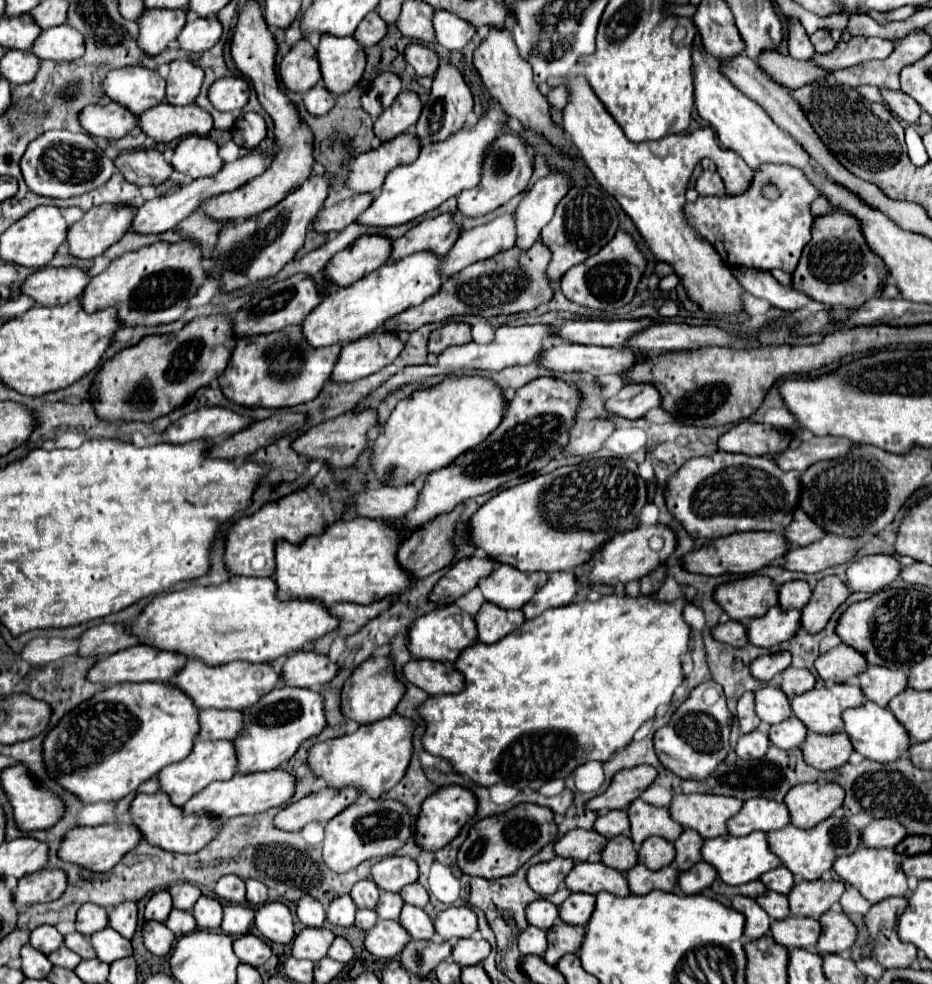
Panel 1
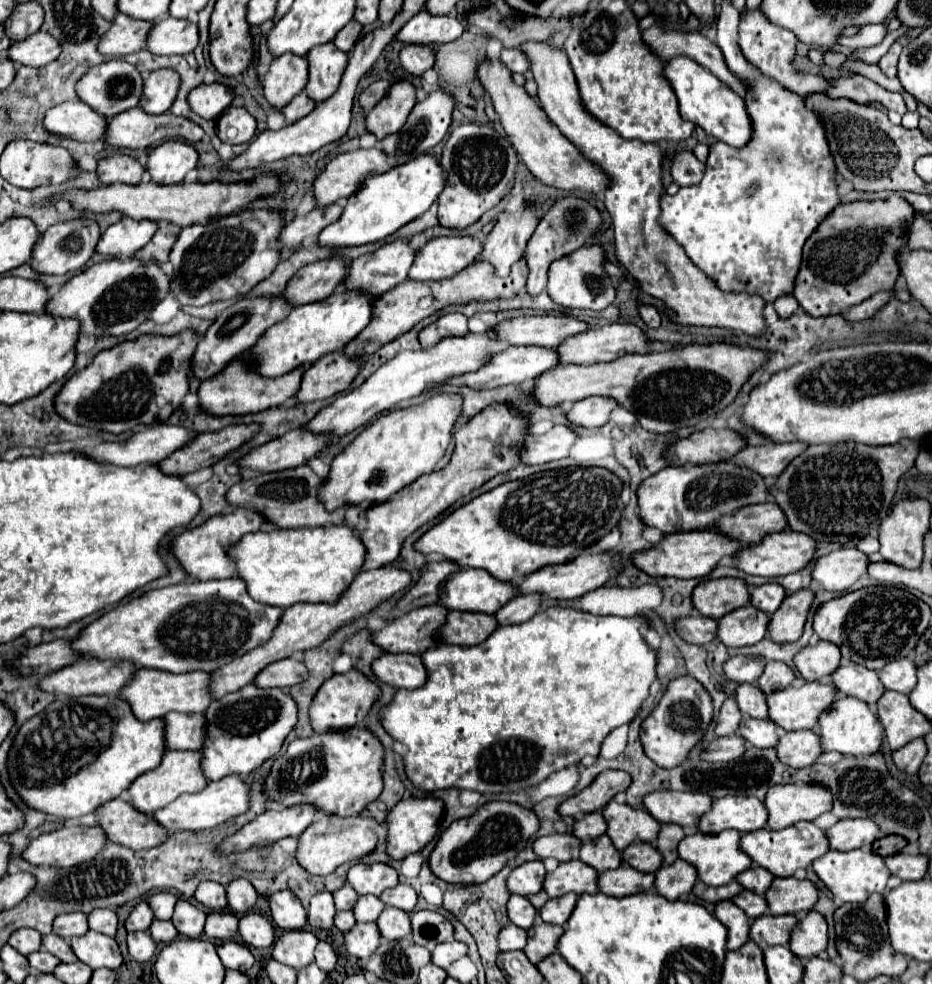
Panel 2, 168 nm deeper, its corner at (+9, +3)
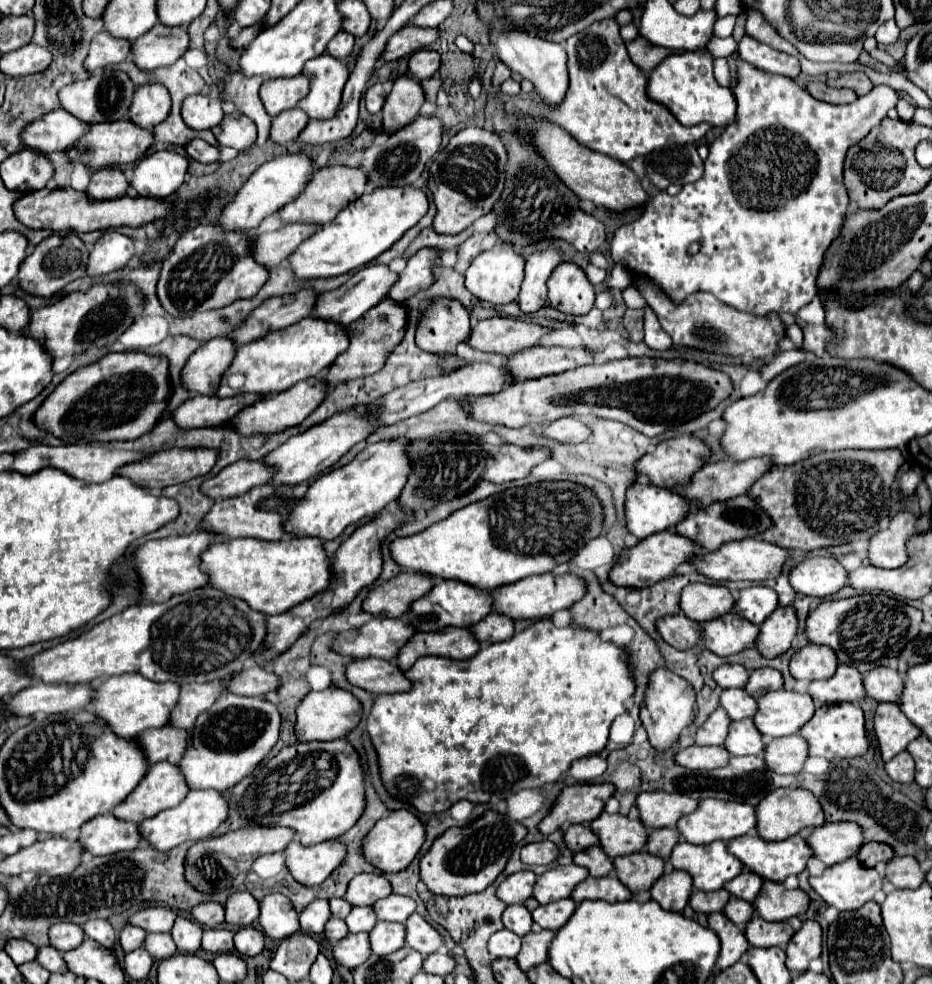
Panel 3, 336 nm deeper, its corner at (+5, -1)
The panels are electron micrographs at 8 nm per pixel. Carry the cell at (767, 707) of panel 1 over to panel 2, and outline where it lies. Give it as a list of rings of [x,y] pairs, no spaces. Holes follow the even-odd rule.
[[[741,683],[735,689],[735,701],[739,705],[739,711],[743,713],[743,717],[753,717],[753,719],[763,719],[765,717],[765,693],[759,691],[755,685],[751,683]]]

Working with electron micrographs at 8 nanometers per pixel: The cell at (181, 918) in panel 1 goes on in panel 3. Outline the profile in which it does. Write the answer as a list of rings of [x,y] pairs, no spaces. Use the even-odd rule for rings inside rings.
[[[147,933],[143,947],[153,955],[155,961],[167,959],[177,953],[177,947],[173,943],[171,933]]]

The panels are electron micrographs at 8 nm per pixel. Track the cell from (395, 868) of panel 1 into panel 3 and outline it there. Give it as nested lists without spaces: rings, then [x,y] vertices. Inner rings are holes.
[[[359,873],[351,879],[345,899],[351,905],[373,905],[375,901],[389,897],[393,893],[391,883],[385,879],[385,875],[377,873]]]

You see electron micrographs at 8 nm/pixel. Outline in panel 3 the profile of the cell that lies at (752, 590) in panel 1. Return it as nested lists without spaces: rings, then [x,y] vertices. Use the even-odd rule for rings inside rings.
[[[693,583],[681,593],[681,611],[693,621],[717,619],[717,615],[727,615],[733,609],[735,597],[723,585]]]

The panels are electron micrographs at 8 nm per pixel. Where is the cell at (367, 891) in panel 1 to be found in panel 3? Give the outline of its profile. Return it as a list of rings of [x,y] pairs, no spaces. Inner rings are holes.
[[[329,899],[329,905],[331,905],[331,915],[339,917],[339,919],[345,919],[349,915],[349,911],[353,909],[351,903],[347,903],[345,899]]]

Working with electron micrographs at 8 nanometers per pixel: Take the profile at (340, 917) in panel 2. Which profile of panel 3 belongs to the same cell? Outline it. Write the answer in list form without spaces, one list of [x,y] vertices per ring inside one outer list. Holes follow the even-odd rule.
[[[329,919],[327,927],[325,927],[325,937],[329,943],[337,943],[347,935],[349,935],[349,929],[345,927],[343,919]]]

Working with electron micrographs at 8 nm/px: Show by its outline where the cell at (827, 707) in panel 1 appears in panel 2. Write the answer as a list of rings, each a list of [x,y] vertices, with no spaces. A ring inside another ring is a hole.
[[[813,681],[801,687],[785,687],[767,695],[769,719],[783,731],[815,729],[821,711],[835,701],[835,691],[829,683]]]

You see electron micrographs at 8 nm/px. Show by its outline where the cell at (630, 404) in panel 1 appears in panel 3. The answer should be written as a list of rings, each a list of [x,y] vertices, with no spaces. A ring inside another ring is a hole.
[[[563,417],[563,419],[553,421],[543,431],[543,435],[549,439],[555,439],[555,441],[563,441],[563,443],[581,443],[581,441],[589,439],[591,429],[579,417]]]

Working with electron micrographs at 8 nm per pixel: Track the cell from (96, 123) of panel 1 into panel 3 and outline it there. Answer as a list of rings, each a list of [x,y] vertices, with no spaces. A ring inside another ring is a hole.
[[[55,109],[27,125],[21,133],[21,139],[27,147],[45,153],[65,151],[65,147],[71,147],[77,139],[81,139],[87,129],[89,123],[81,123],[81,119],[69,115],[65,109]]]

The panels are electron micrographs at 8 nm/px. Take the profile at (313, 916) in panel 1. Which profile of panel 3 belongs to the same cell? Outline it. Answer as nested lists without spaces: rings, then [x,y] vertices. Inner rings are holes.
[[[271,893],[259,901],[259,907],[259,923],[267,937],[285,939],[299,931],[299,913],[295,911],[293,903],[289,903],[289,897]]]

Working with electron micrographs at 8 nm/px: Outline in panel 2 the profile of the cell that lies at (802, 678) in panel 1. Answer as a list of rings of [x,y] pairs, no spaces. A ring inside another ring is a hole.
[[[769,661],[761,673],[761,677],[757,679],[757,687],[769,695],[769,691],[777,691],[781,687],[791,685],[791,681],[795,679],[793,671],[785,665],[785,663],[777,663],[777,661]]]

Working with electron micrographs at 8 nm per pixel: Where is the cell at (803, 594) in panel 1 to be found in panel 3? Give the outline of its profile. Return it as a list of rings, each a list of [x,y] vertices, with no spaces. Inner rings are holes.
[[[755,585],[739,591],[739,599],[735,603],[735,611],[749,619],[755,625],[761,625],[765,617],[769,617],[777,609],[779,595],[771,587]]]

